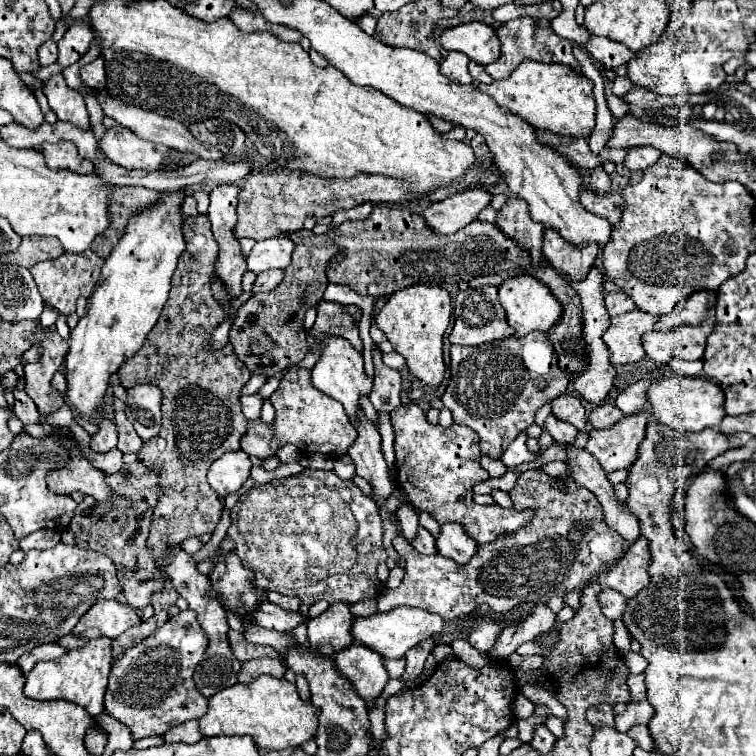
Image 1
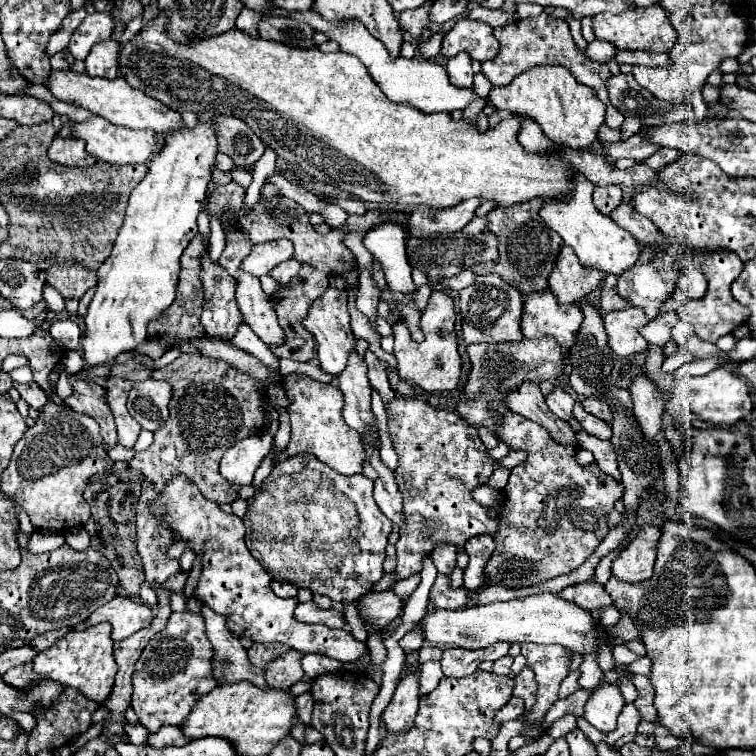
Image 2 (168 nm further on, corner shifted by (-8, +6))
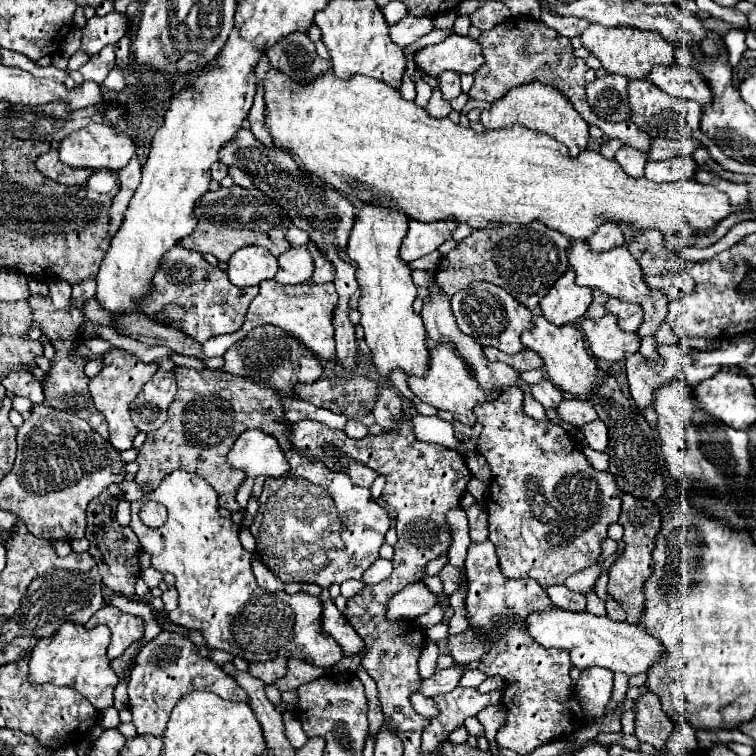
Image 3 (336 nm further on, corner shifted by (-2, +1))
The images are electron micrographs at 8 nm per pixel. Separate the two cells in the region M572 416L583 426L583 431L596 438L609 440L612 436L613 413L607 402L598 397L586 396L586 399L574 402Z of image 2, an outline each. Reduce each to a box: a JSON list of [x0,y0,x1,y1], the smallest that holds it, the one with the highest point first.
[[581,396,613,424],[572,401,612,440]]

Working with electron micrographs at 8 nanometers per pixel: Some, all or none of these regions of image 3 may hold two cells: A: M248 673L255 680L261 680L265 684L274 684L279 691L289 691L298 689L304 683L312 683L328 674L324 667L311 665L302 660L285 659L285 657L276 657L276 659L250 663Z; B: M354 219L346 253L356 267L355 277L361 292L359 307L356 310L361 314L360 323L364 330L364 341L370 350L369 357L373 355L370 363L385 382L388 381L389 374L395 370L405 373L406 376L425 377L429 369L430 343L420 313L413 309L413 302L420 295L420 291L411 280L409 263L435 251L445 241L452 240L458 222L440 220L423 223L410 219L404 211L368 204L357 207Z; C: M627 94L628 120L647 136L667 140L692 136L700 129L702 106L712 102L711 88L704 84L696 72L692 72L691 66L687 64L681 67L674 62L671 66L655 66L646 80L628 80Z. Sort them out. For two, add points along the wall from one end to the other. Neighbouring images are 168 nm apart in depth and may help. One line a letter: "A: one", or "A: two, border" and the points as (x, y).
A: two, border (288, 660), (286, 674), (273, 683)
B: two, border (409, 218), (407, 230), (402, 238), (398, 253), (398, 256), (408, 264)
C: two, border (645, 80), (652, 82), (671, 95), (694, 100), (701, 106)

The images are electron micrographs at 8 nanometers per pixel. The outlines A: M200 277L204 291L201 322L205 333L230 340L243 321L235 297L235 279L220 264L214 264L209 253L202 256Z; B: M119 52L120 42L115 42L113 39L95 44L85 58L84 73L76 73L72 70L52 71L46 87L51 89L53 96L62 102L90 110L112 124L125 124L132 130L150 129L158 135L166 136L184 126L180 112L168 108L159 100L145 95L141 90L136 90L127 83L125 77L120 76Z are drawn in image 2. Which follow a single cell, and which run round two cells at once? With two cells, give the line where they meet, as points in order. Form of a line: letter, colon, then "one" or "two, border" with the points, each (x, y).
A: one
B: two, border (84, 73), (108, 79), (113, 79), (119, 74)

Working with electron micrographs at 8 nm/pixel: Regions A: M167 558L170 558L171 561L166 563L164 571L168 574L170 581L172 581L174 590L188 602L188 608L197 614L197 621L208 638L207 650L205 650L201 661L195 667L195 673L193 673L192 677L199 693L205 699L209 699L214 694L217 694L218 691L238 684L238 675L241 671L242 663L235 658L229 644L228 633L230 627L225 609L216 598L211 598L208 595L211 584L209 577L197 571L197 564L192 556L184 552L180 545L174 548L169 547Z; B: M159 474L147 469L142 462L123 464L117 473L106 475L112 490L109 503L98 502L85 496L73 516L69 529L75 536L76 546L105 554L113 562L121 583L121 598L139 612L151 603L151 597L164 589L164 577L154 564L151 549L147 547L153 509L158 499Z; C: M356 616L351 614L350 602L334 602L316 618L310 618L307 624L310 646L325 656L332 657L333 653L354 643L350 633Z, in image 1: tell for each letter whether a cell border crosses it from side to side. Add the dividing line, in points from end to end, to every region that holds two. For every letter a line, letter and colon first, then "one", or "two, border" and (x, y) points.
A: one
B: one
C: one

